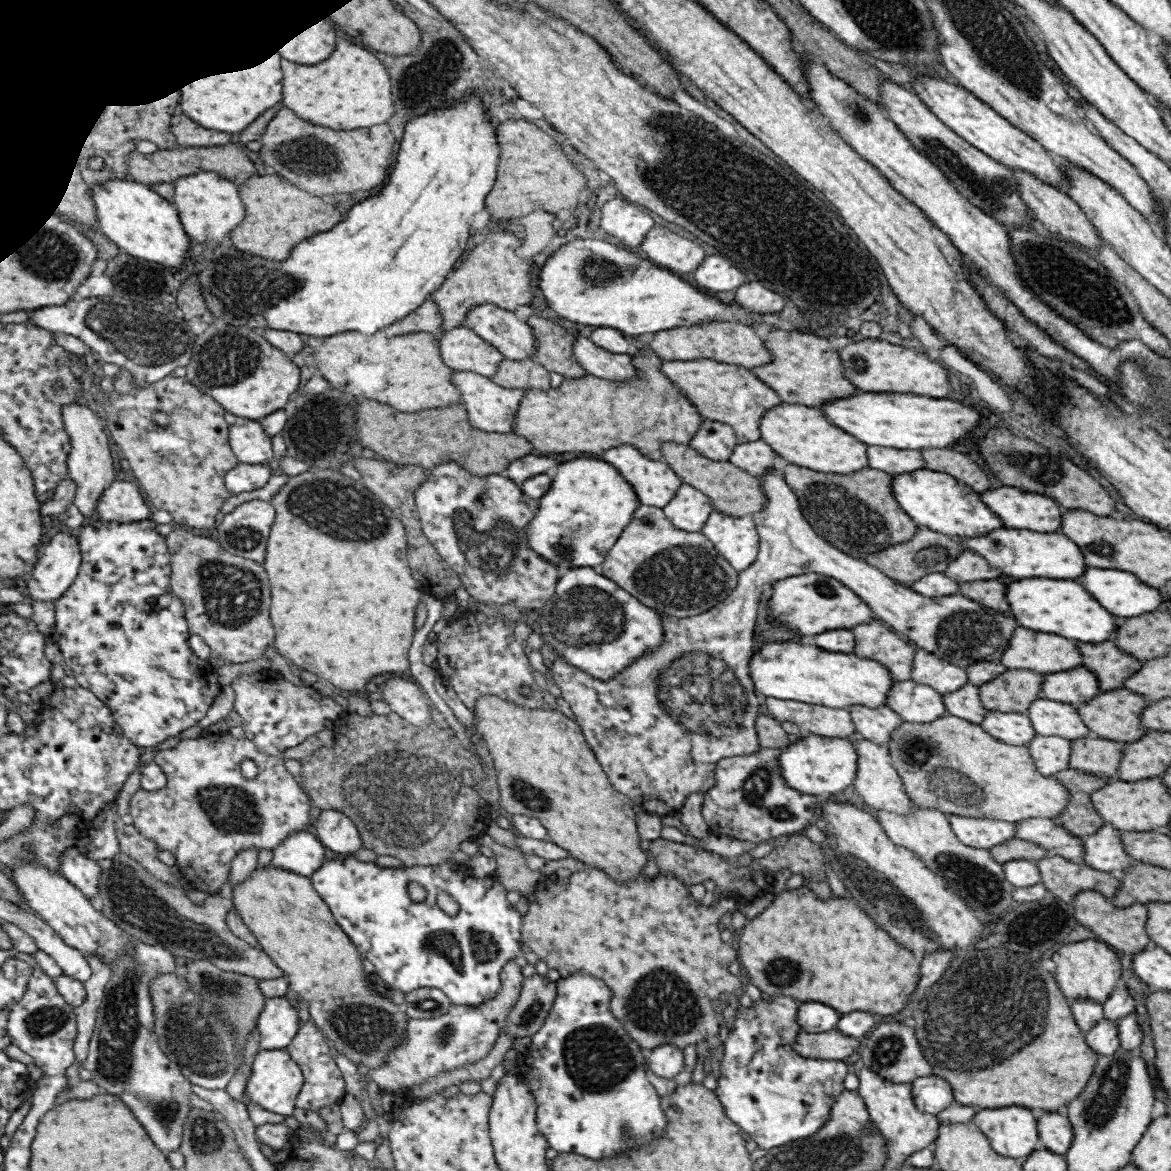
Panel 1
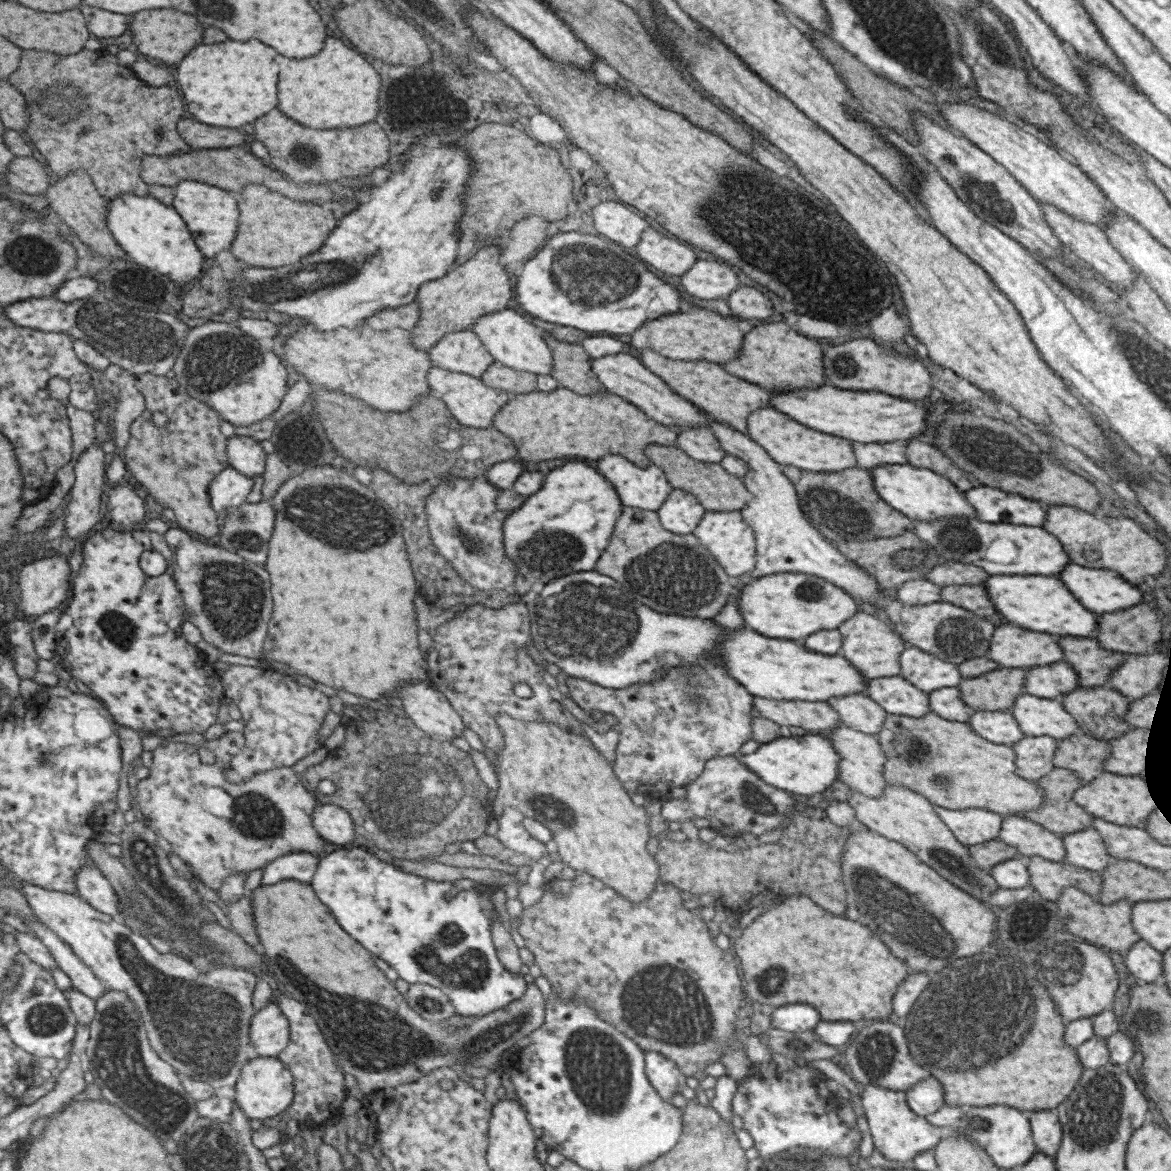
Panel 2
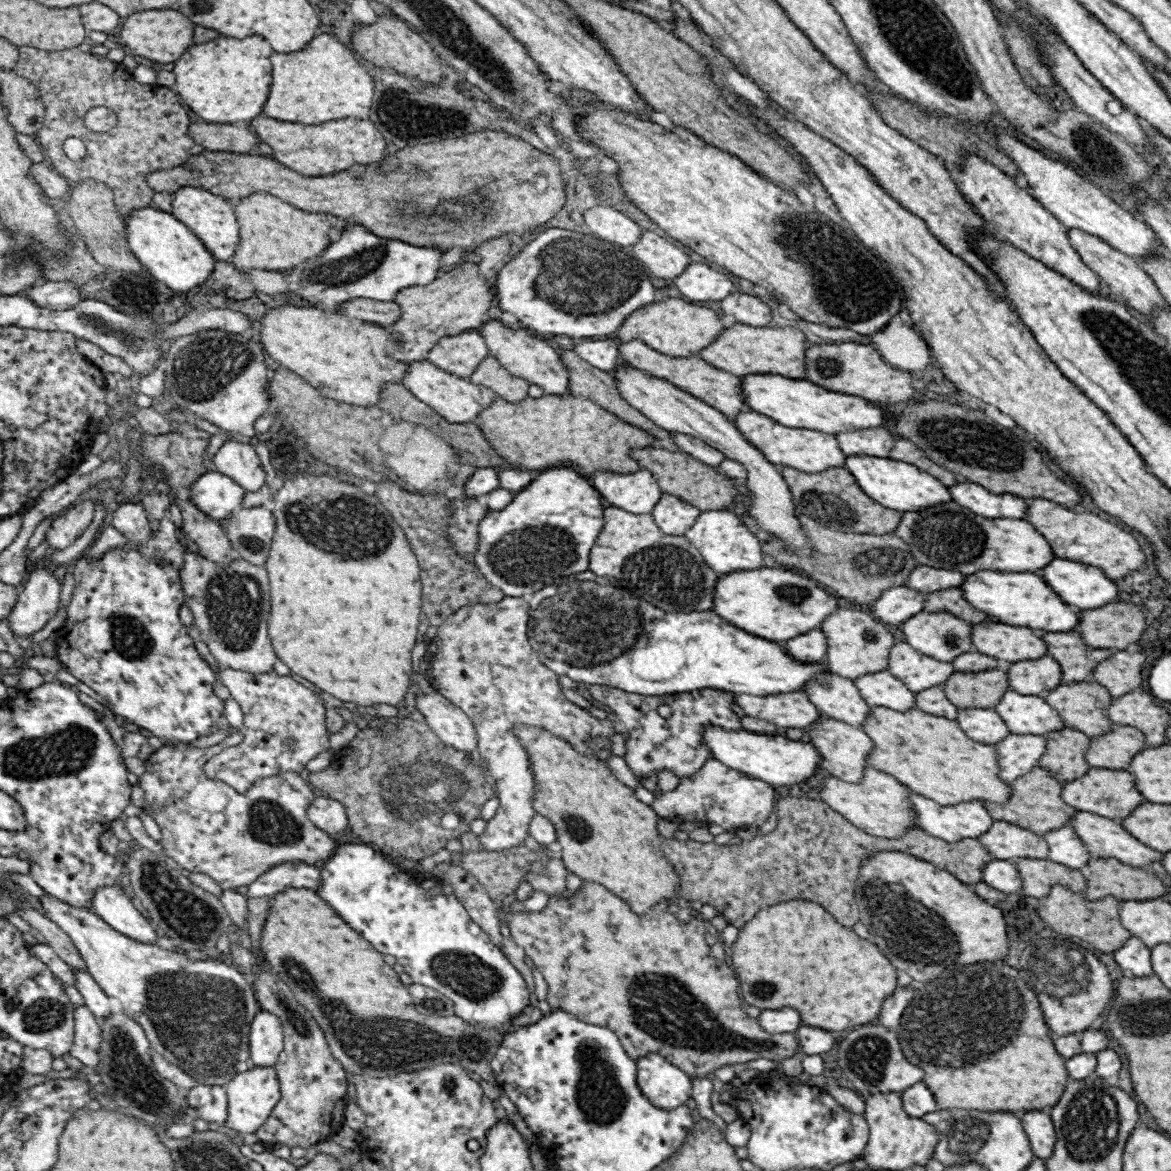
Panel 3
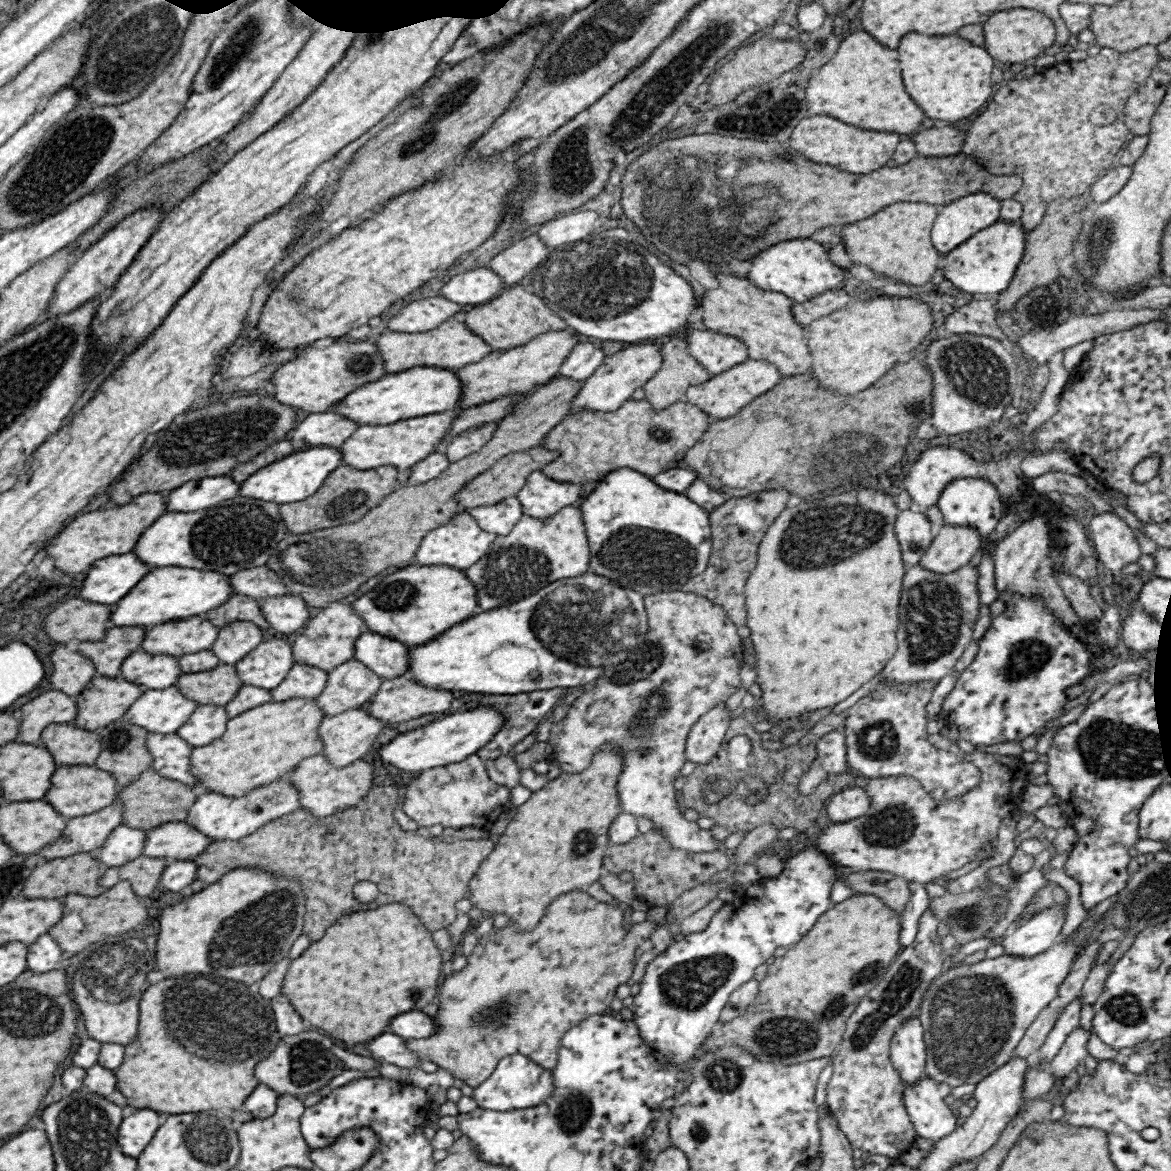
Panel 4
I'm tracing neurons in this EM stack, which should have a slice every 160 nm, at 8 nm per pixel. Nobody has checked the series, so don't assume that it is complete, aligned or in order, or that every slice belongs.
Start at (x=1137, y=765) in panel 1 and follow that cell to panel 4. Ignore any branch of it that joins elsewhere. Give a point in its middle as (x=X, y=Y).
(x=71, y=745)

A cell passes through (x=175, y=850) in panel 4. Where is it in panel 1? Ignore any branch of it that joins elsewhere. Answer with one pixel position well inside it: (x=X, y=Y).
(x=1046, y=833)

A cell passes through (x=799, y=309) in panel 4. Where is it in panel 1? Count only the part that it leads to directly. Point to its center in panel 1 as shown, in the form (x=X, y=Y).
(x=429, y=319)

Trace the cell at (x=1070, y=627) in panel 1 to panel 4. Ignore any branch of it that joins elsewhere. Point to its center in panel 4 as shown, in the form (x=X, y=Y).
(x=168, y=593)

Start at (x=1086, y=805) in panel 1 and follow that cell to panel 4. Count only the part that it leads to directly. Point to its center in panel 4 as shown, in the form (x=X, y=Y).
(x=153, y=800)

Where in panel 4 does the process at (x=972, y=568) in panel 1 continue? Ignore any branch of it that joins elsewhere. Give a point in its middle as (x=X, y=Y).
(x=260, y=583)

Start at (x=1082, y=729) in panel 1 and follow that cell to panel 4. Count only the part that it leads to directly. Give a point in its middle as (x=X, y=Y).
(x=162, y=711)

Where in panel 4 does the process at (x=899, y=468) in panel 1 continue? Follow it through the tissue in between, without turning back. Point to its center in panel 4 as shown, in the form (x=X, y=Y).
(x=327, y=428)

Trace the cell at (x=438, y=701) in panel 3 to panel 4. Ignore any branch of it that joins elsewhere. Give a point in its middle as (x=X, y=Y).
(x=701, y=741)

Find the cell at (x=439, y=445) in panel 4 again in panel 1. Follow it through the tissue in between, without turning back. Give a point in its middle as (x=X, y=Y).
(x=803, y=437)

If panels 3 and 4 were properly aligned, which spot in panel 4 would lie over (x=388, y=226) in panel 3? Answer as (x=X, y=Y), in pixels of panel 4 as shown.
(x=782, y=226)

